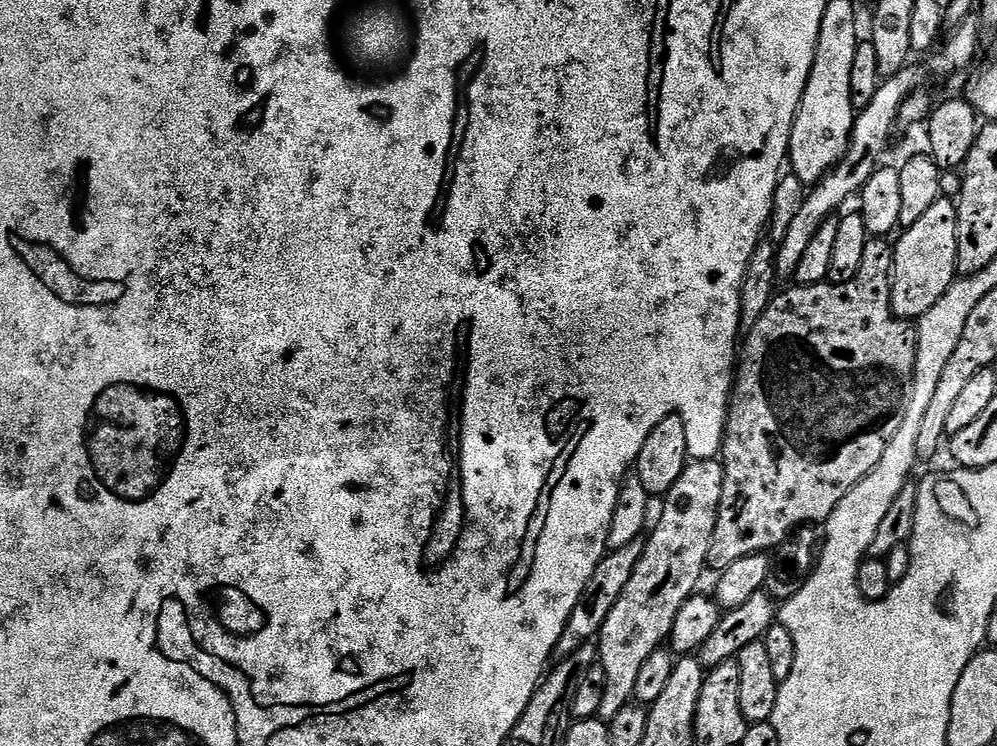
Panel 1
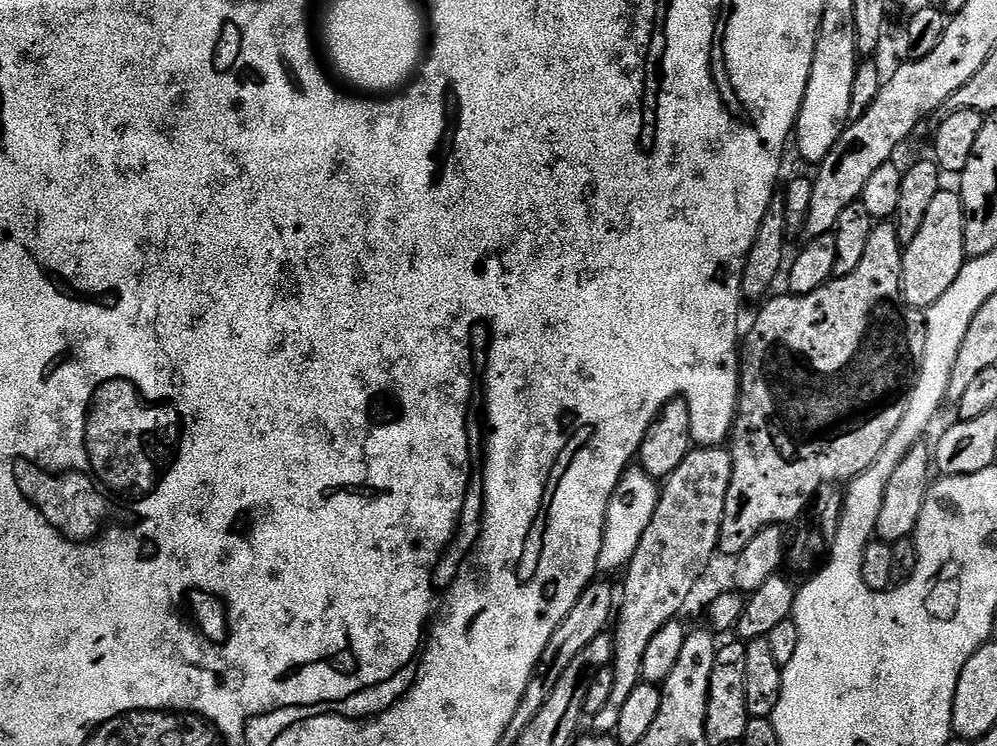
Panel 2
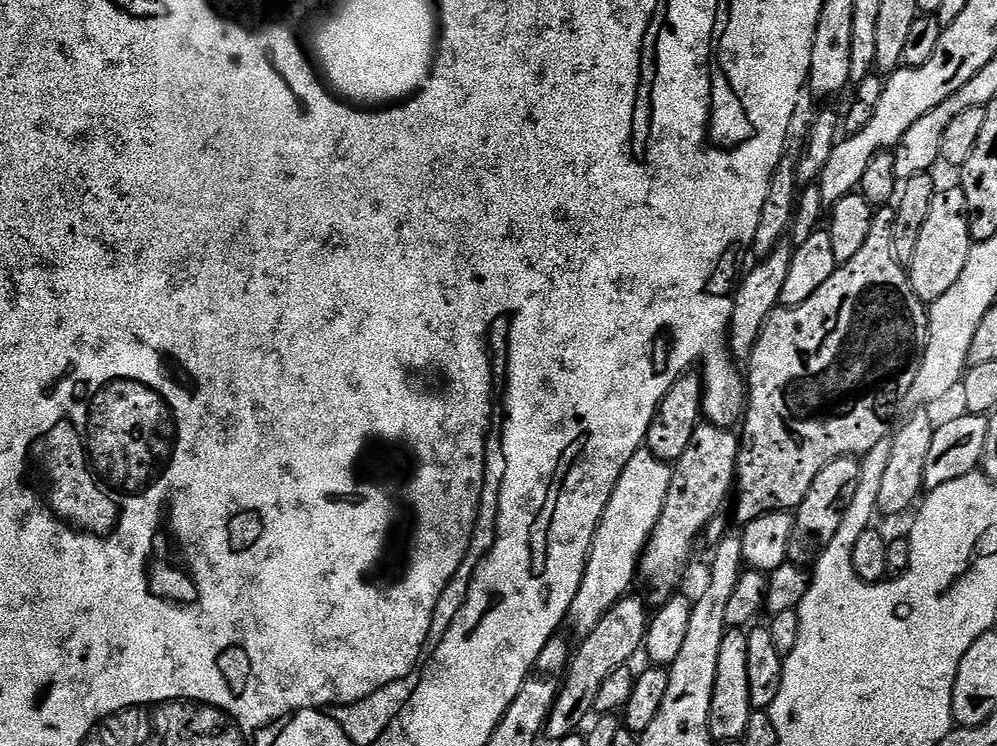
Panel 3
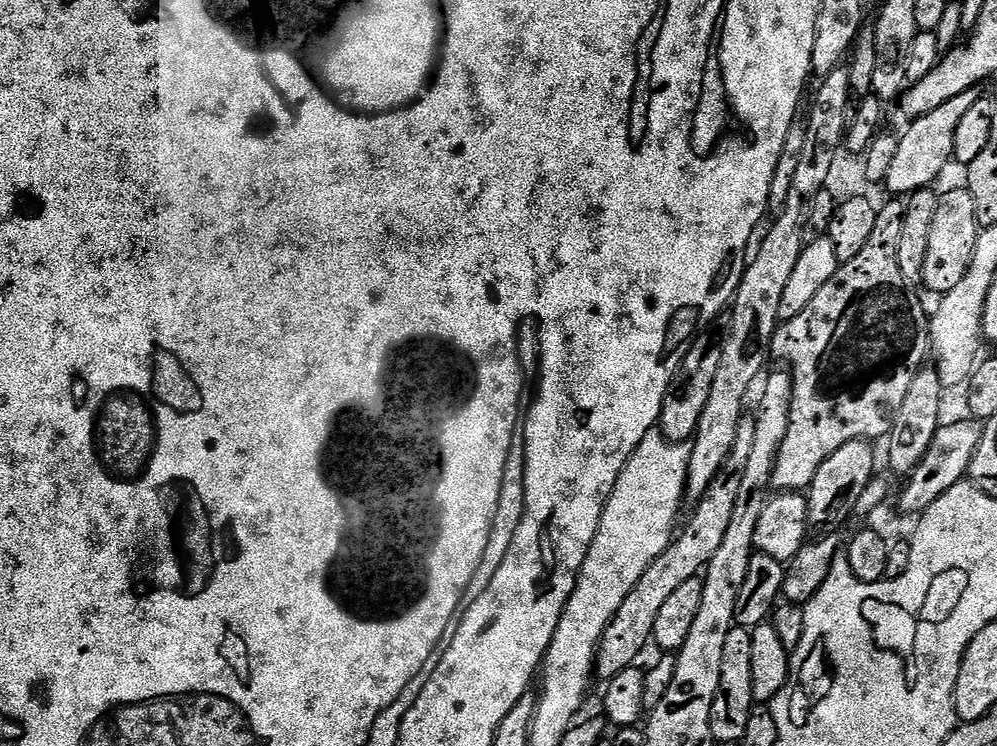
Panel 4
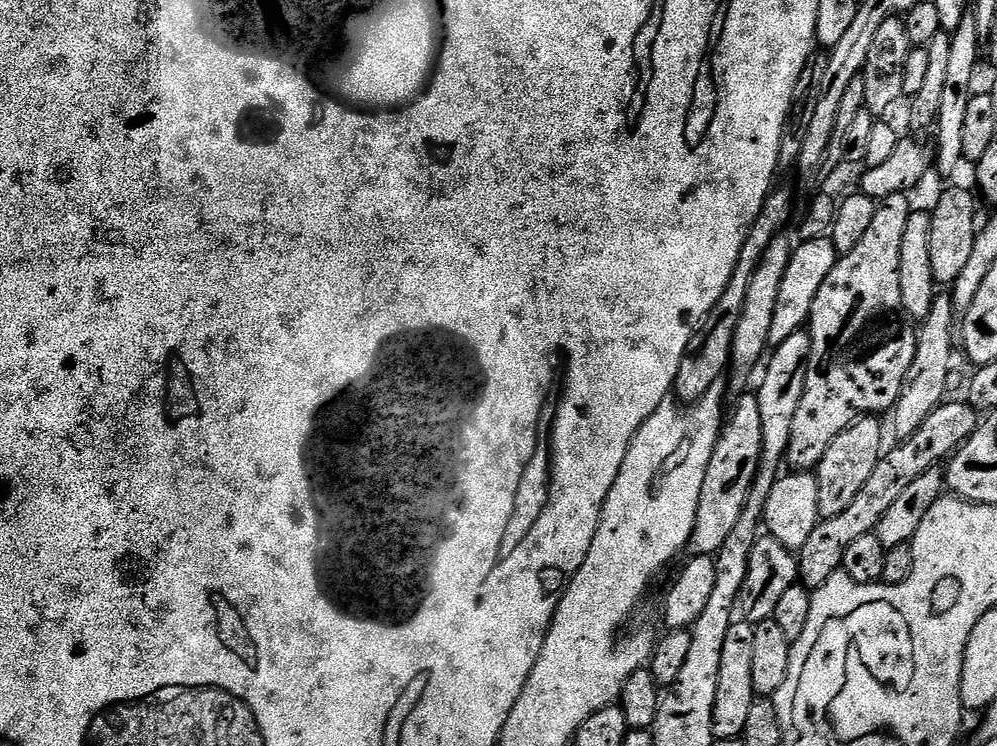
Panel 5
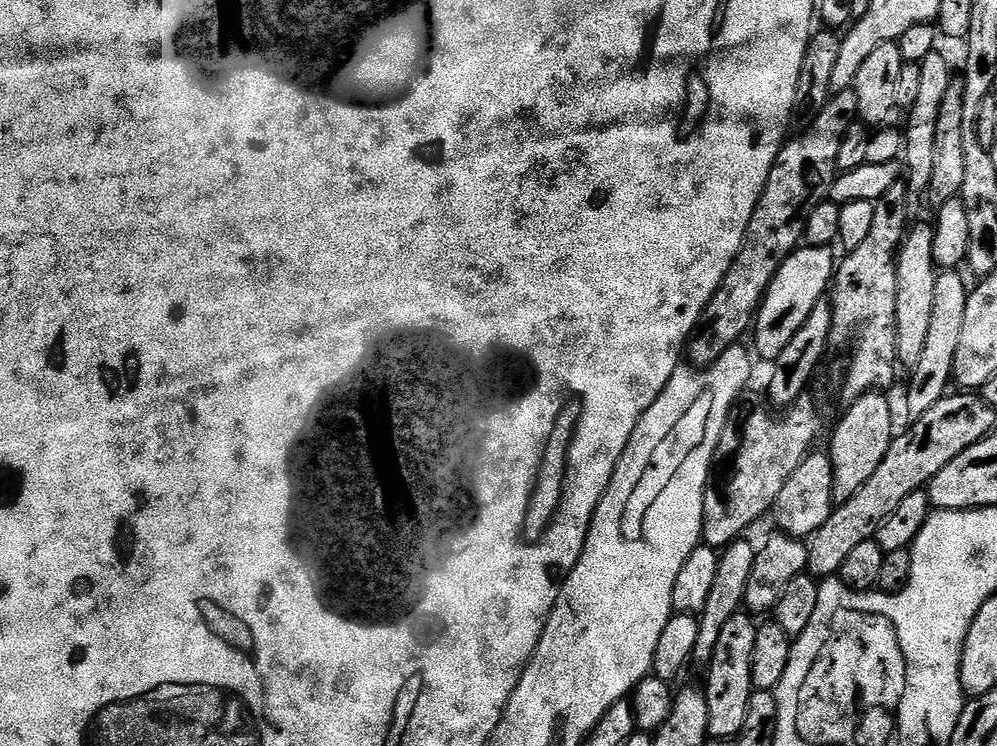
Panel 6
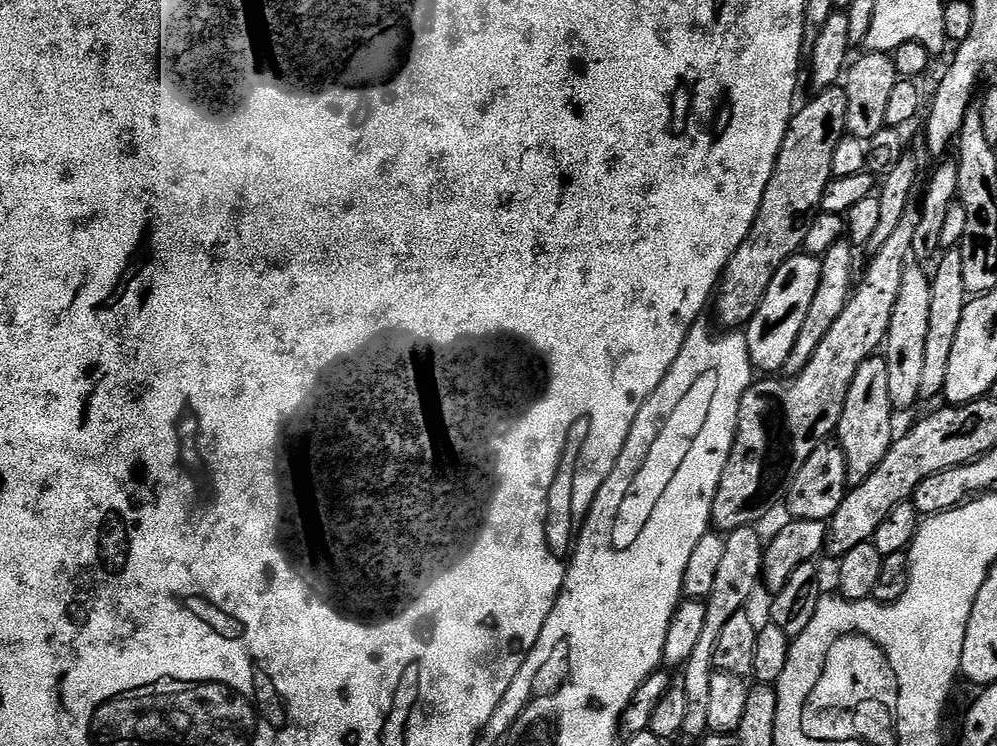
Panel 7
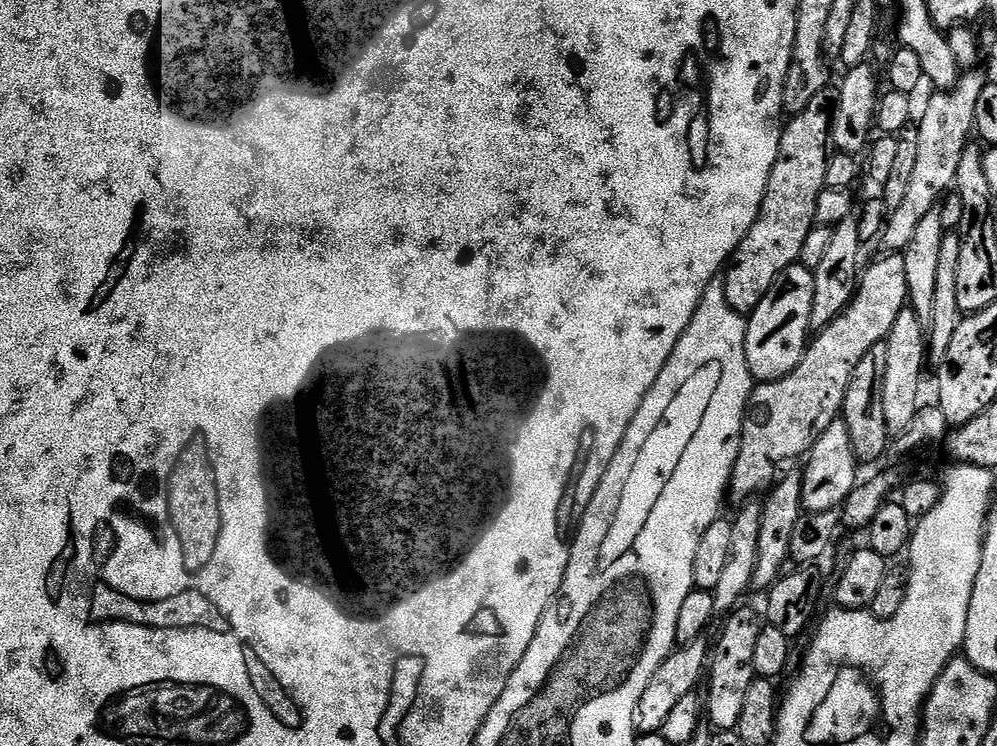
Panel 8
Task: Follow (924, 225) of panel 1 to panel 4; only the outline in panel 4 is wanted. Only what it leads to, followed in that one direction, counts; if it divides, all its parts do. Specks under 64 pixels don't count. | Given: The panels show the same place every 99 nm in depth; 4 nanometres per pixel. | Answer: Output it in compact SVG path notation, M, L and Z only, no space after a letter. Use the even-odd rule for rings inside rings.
M967 187L952 188L943 193L938 202L938 210L934 210L934 223L930 226L930 243L926 246L926 266L924 267L923 287L928 287L935 294L943 294L954 290L958 282L962 282L966 270L970 270L970 258L974 258L974 246L981 227L974 218L974 198L968 193Z

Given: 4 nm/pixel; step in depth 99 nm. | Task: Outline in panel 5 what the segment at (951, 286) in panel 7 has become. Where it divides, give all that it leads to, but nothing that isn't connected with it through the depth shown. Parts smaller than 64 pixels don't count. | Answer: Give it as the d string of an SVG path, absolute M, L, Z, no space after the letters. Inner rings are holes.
M938 294L930 314L919 325L916 338L916 357L906 374L906 382L896 399L890 417L896 423L896 432L901 441L911 440L912 435L930 418L930 414L945 403L944 391L948 388L948 375L952 372L952 327L958 324L958 309L948 294Z

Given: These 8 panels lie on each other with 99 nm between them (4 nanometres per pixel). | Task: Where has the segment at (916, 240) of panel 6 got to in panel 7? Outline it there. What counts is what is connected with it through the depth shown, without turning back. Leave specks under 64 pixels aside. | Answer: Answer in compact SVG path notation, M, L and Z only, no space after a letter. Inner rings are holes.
M905 267L902 274L902 290L898 290L898 302L890 314L888 339L882 348L886 362L886 386L890 386L890 402L897 413L921 403L922 374L926 363L926 333L930 331L929 273L920 268Z

